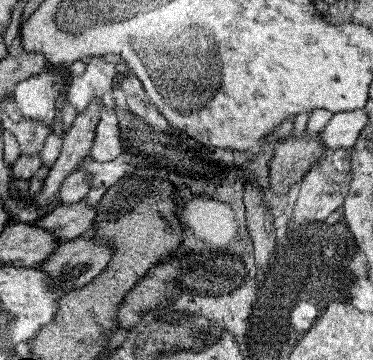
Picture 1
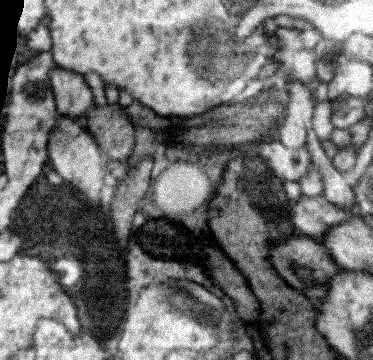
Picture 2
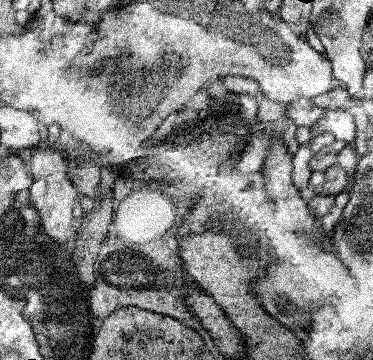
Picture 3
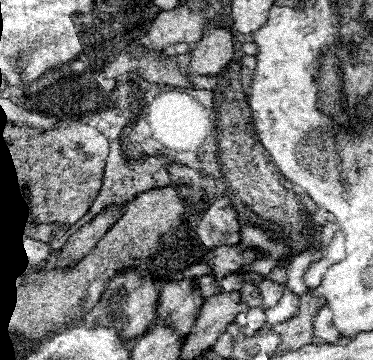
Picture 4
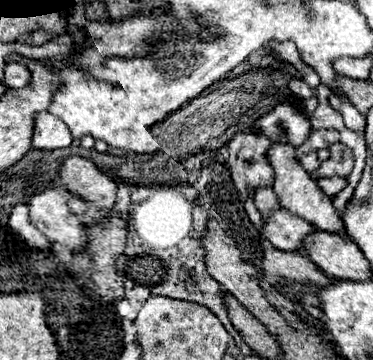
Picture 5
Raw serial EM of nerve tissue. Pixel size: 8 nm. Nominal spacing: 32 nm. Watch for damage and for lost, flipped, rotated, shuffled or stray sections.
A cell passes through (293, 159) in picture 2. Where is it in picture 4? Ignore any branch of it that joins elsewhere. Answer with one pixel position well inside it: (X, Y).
(220, 227)

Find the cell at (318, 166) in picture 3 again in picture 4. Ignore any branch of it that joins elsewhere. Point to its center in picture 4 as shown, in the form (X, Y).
(250, 295)

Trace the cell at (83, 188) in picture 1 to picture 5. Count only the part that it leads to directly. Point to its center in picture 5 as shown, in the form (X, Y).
(266, 201)

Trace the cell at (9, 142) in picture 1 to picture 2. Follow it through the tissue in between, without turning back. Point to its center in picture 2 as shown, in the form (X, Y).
(360, 131)

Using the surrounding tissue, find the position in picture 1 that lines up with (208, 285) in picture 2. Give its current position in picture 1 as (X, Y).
(168, 307)

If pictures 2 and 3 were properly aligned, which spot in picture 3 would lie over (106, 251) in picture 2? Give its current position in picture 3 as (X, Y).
(70, 282)

